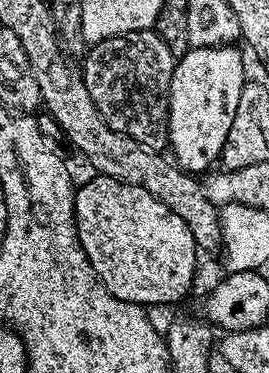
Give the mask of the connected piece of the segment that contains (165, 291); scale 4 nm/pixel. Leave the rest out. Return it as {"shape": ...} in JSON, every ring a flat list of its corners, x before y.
{"shape":[[91,175,75,190,75,233,99,281,117,299,131,305,171,305,191,289,195,281,195,253,197,246,185,219,149,191,112,177]]}

